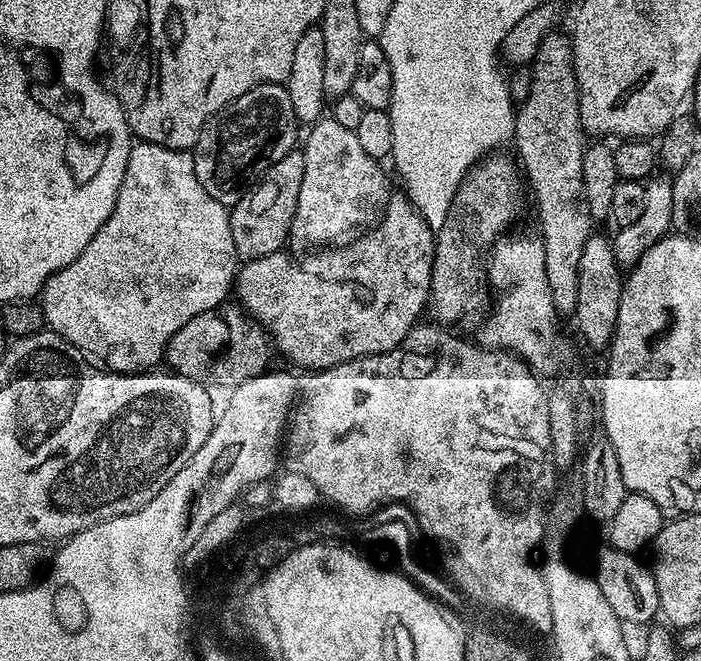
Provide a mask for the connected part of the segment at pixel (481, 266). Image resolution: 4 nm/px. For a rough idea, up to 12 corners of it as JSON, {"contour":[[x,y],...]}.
{"contour":[[489,155],[435,233],[430,312],[490,300],[486,253],[515,218],[517,165]]}

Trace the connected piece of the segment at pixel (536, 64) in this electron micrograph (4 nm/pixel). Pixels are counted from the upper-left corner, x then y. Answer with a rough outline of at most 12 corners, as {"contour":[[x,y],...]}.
{"contour":[[546,34],[516,108],[557,313],[593,233],[571,35]]}

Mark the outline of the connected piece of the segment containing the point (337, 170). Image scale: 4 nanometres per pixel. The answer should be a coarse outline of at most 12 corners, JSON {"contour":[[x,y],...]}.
{"contour":[[321,118],[302,144],[291,239],[332,246],[377,223],[381,161]]}

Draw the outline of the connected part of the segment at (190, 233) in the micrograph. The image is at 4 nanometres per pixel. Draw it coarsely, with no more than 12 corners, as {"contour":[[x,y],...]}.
{"contour":[[136,142],[45,325],[143,372],[233,291],[192,152]]}

